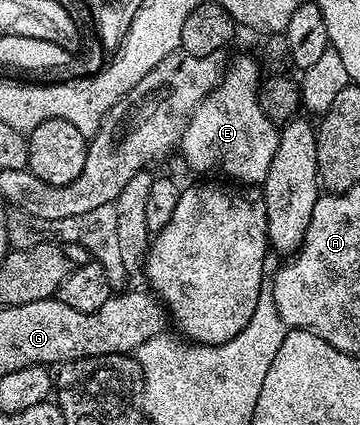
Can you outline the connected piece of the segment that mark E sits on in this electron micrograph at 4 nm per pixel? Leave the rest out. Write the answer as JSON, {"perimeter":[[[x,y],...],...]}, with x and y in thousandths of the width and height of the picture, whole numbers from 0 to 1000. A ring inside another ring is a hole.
{"perimeter":[[[703,132],[664,134],[653,146],[628,155],[619,184],[608,191],[608,202],[592,216],[575,221],[575,231],[561,238],[536,261],[536,271],[525,280],[525,299],[514,299],[514,318],[503,334],[503,362],[519,376],[519,388],[531,398],[544,398],[553,407],[622,407],[631,416],[644,416],[644,428],[661,431],[675,440],[719,440],[728,438],[736,412],[747,412],[747,384],[758,384],[758,355],[769,355],[769,336],[775,334],[775,304],[767,287],[747,282],[736,271],[736,261],[719,240],[719,212],[725,207],[725,153]]]}

